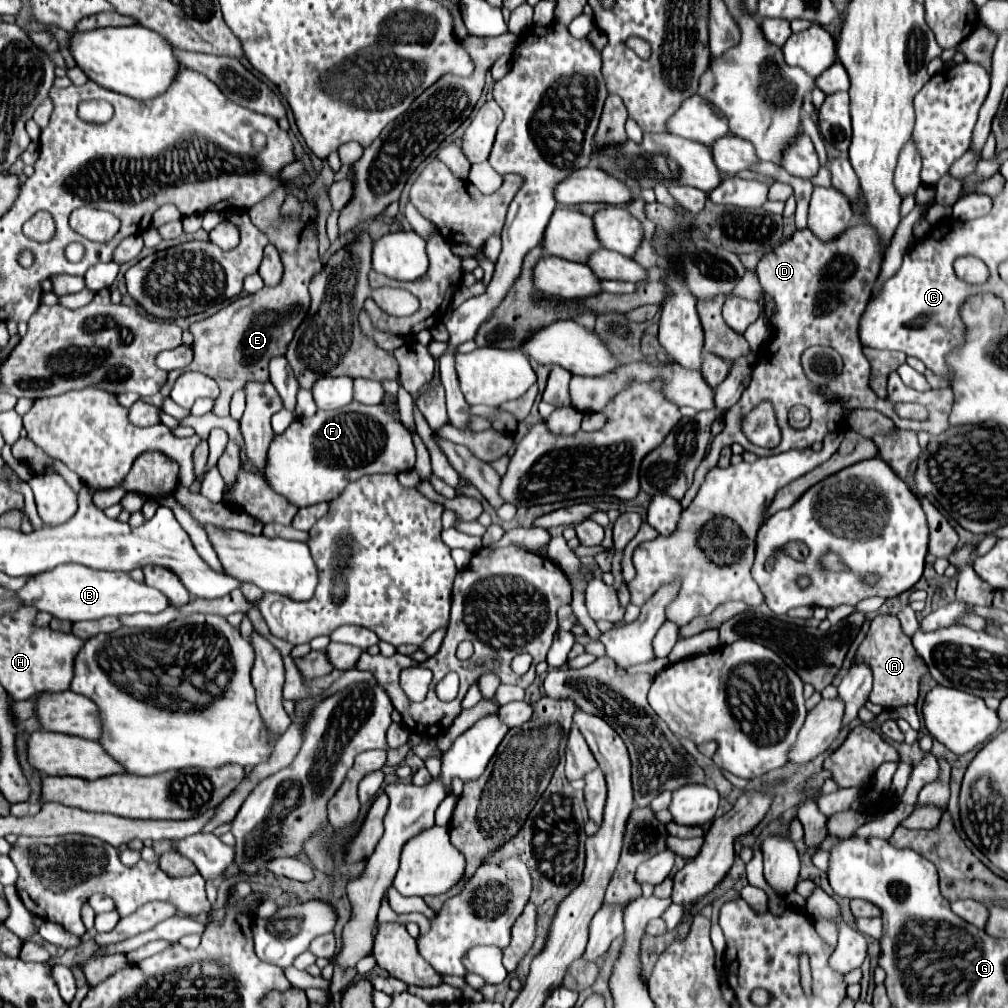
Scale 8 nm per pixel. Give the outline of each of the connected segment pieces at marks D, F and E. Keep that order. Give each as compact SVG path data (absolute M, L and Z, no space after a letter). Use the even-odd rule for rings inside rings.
M860 221L854 223L844 235L840 235L832 243L818 241L810 233L810 229L796 229L790 239L786 239L782 245L778 245L774 251L766 253L760 259L760 263L756 265L758 281L774 297L774 303L776 303L776 311L772 315L774 337L766 347L758 351L750 383L744 389L740 401L724 413L724 429L720 435L714 437L706 459L696 471L692 487L684 495L682 499L684 509L690 505L690 501L698 493L706 473L718 465L720 449L732 443L740 443L746 451L752 451L760 457L774 455L776 451L782 453L790 449L804 449L816 441L822 441L826 433L836 429L836 425L840 425L844 421L844 415L852 409L876 409L886 417L890 417L900 429L916 429L916 431L926 429L932 435L940 435L942 431L948 429L948 415L954 401L954 393L950 387L920 393L906 387L898 377L898 391L894 389L894 393L890 393L888 399L876 397L868 387L870 365L862 353L862 345L858 339L858 321L866 309L866 303L870 301L872 287L874 287L874 281L878 279L882 261L884 261L884 253L878 253L878 237L874 237L874 229L870 229L868 225L862 225ZM812 345L830 345L844 359L842 375L838 375L834 381L828 383L826 393L820 393L818 385L808 381L802 371L800 355L804 353L804 349ZM762 401L770 401L774 407L774 415L782 431L782 441L778 449L762 449L750 443L742 433L742 419L746 417L748 411L756 409ZM896 403L920 403L928 409L928 417L924 421L902 419L894 409ZM794 405L804 405L810 409L810 415L812 415L810 427L796 431L788 425L788 411Z
M350 405L334 411L316 411L312 417L296 419L284 433L274 435L270 443L262 477L282 497L296 507L308 507L320 501L332 501L342 489L372 473L402 473L414 469L416 449L408 429L394 421L382 405Z
M282 183L282 189L274 189L266 201L256 205L248 211L252 223L268 233L268 241L276 245L284 263L284 275L280 285L264 287L254 295L244 295L234 299L222 311L196 321L190 325L194 335L194 361L186 367L188 371L200 371L212 377L220 387L218 403L214 405L214 415L226 417L232 393L242 389L248 381L268 381L268 361L276 355L284 355L294 331L298 329L300 321L306 317L310 305L308 283L314 273L320 271L322 263L318 257L318 209L308 201L304 189L294 187L288 189ZM288 195L298 197L302 201L302 213L298 217L282 217L280 207Z

